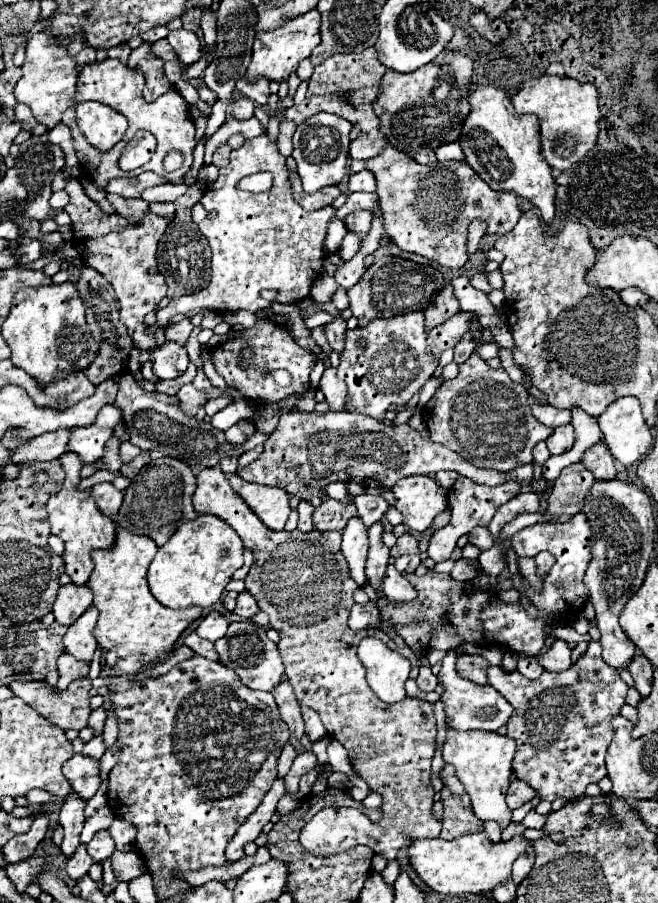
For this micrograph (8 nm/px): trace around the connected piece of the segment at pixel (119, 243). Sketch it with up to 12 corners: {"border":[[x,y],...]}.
{"border":[[66,177],[74,243],[120,301],[120,321],[154,349],[144,315],[166,295],[156,265],[170,219],[108,215]]}

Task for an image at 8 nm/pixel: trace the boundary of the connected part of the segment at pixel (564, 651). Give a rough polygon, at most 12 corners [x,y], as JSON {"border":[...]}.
{"border":[[564,639],[538,657],[546,671],[564,671],[572,665]]}

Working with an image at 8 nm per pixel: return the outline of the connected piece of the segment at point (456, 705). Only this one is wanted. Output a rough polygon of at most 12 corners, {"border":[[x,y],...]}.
{"border":[[456,651],[442,659],[446,725],[496,731],[512,705],[490,685],[456,673]]}

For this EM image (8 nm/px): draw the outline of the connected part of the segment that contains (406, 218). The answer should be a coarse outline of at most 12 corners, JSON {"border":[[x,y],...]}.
{"border":[[368,159],[388,237],[450,269],[468,227],[514,229],[516,193],[466,161]]}

